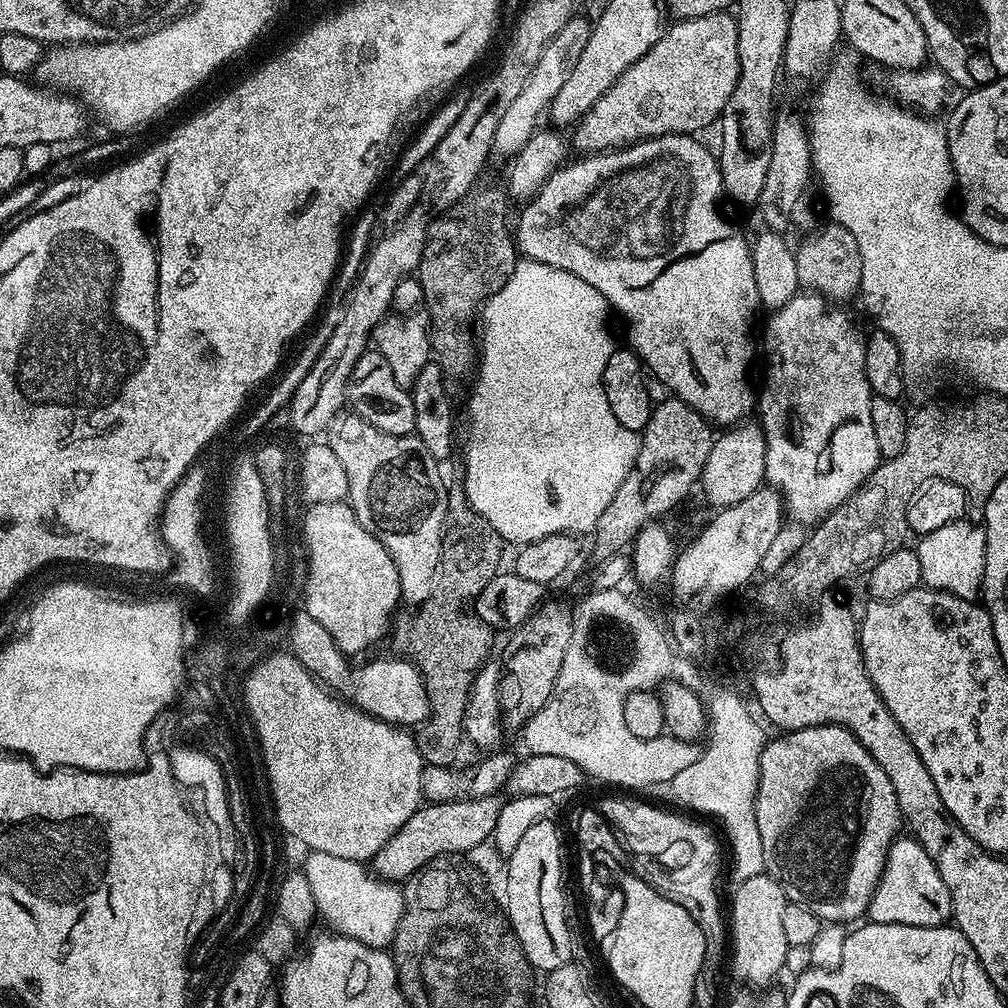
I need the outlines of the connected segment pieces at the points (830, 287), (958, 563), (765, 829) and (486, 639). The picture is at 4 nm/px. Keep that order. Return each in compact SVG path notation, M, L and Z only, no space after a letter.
M828 222L828 225L817 227L816 231L805 235L799 245L795 245L798 282L815 295L827 298L832 302L852 300L861 295L862 254L858 250L858 238L850 234L842 225Z
M955 520L942 530L919 537L914 551L922 566L922 581L927 587L938 592L949 592L963 600L975 601L984 587L984 567L986 566L986 534L982 530L964 532L964 520Z
M819 724L797 732L785 732L777 737L777 740L769 739L761 750L760 777L754 806L754 818L758 822L758 838L762 838L764 863L770 869L770 875L781 884L782 890L791 903L801 904L814 910L814 914L824 922L835 922L844 926L848 924L847 920L859 921L867 913L874 890L882 878L890 846L893 840L901 835L902 817L898 798L894 794L894 786L890 786L890 778L886 778L886 770L882 770L882 766L874 762L874 758L862 746L862 742L858 742L858 738L849 728L844 728L840 724Z
M456 494L449 499L448 509L444 515L444 537L440 551L440 570L436 574L436 584L432 588L430 598L426 598L415 609L416 617L412 620L412 653L416 669L424 680L428 695L428 718L419 725L415 733L416 745L420 747L425 761L452 762L456 756L456 747L464 736L464 715L468 709L469 699L474 691L476 678L480 669L489 659L488 651L492 648L493 629L480 621L476 615L476 595L501 571L500 559L504 556L505 541L468 505L463 495Z

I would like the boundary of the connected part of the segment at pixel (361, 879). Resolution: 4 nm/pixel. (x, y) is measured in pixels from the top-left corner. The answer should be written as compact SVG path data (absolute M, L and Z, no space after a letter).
M314 851L307 855L302 871L310 884L317 913L328 919L327 927L366 946L387 949L396 936L398 922L404 913L403 891L395 883L373 874L361 861L334 858L334 854Z

